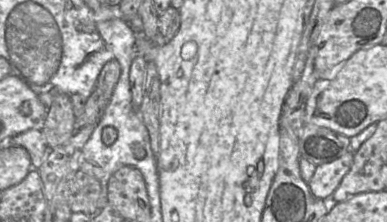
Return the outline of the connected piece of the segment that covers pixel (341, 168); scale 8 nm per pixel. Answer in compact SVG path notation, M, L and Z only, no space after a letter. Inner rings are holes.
M347 151L338 159L317 165L315 172L307 183L314 197L332 198L332 195L353 163L353 152Z

